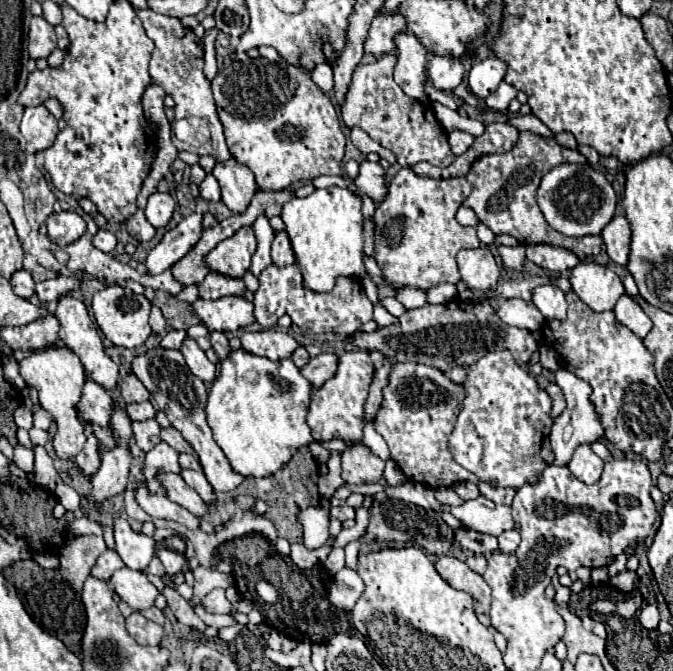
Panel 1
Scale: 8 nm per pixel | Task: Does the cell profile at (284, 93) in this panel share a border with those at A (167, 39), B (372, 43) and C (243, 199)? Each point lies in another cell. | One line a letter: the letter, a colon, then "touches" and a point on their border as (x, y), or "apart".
A: touches (219, 118)
B: apart
C: touches (248, 168)

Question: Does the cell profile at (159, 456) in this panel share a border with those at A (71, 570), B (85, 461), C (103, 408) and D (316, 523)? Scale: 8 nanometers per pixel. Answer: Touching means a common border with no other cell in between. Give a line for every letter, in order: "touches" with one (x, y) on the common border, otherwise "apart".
A: apart
B: apart
C: apart
D: apart

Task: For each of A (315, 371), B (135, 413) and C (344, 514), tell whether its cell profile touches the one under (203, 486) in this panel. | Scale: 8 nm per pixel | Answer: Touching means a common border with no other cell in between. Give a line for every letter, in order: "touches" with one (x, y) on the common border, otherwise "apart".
A: apart
B: apart
C: apart

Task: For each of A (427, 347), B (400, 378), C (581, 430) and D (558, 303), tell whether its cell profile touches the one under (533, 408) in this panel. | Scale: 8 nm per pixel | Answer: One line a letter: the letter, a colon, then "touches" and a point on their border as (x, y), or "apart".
A: touches (497, 350)
B: touches (460, 464)
C: touches (550, 441)
D: apart

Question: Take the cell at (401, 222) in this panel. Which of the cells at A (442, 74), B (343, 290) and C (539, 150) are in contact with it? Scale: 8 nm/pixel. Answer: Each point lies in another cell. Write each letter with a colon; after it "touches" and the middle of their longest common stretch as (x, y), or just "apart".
A: apart
B: apart
C: touches (470, 188)

